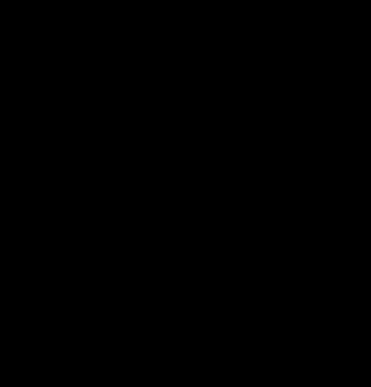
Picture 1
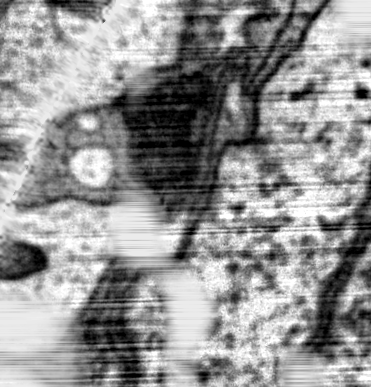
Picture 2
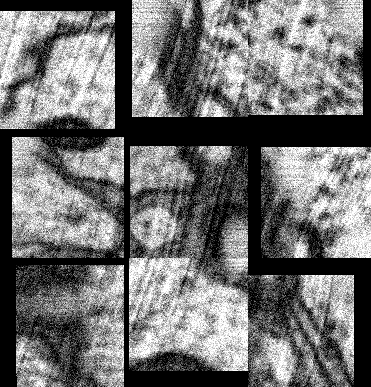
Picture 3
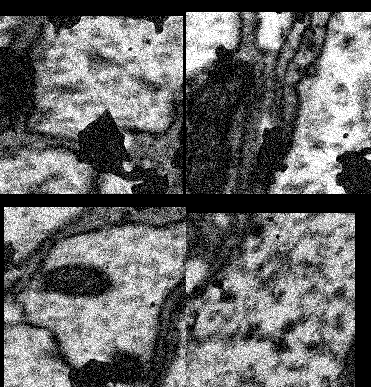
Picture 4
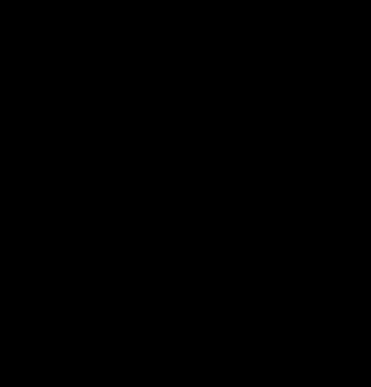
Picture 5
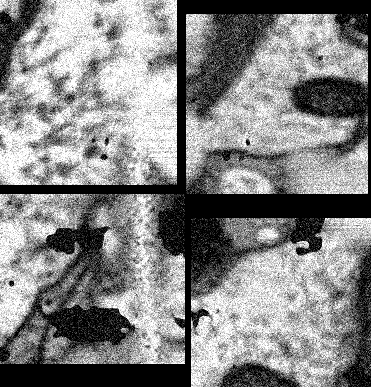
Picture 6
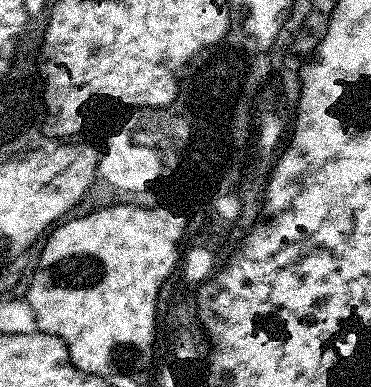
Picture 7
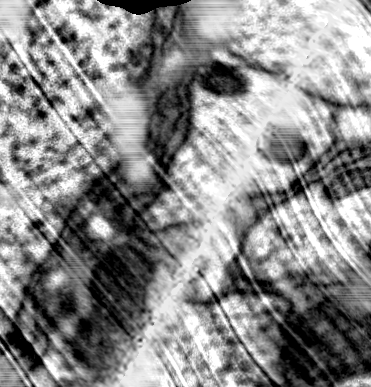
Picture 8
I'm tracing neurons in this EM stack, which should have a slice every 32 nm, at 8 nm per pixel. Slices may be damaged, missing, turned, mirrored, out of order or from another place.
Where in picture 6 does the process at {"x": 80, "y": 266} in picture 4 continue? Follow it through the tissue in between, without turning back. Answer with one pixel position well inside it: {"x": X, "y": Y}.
{"x": 302, "y": 81}

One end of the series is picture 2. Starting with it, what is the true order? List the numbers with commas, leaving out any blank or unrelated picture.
2, 6, 3, 4, 7, 8

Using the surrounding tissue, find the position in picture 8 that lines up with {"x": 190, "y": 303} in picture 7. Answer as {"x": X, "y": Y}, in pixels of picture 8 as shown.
{"x": 158, "y": 129}

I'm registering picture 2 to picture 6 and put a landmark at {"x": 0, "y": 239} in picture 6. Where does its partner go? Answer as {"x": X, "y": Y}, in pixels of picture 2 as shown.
{"x": 342, "y": 104}

